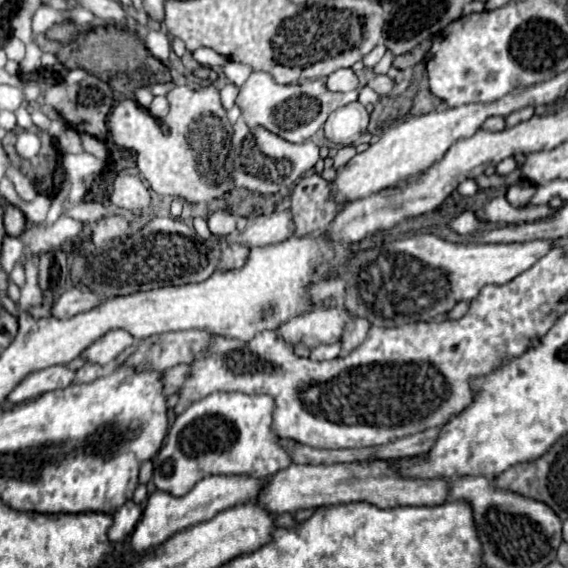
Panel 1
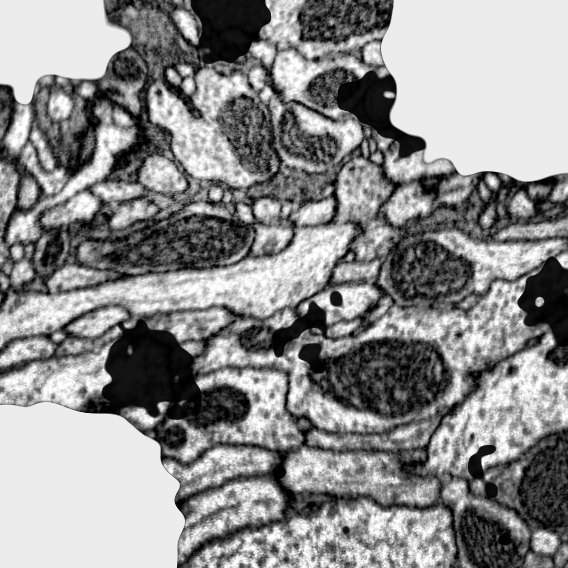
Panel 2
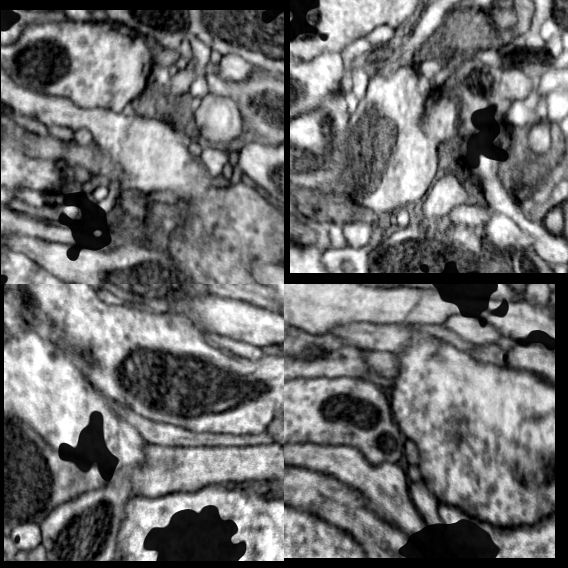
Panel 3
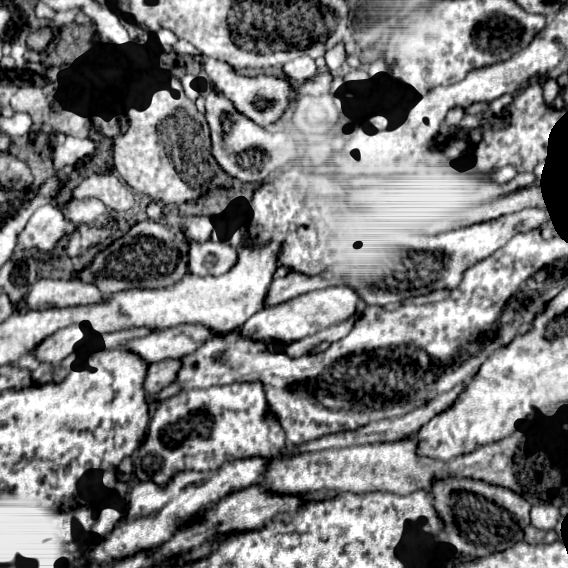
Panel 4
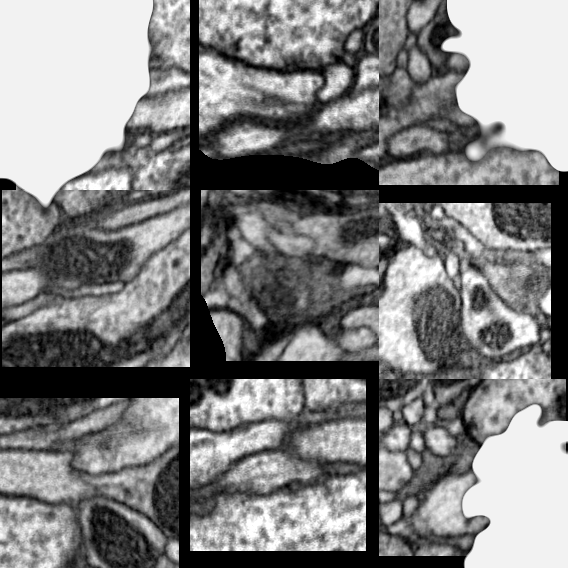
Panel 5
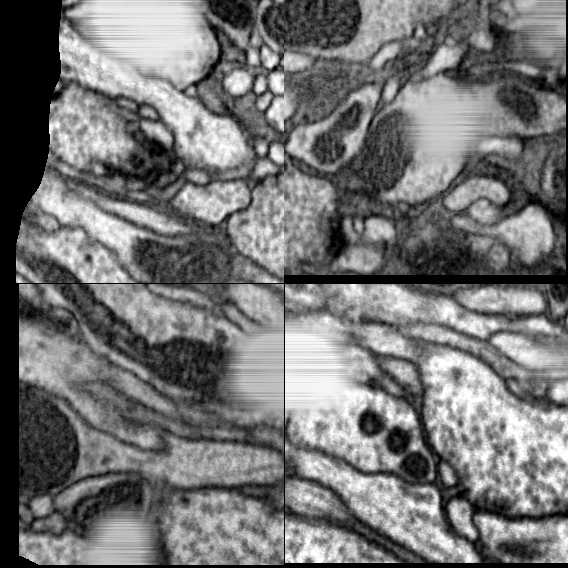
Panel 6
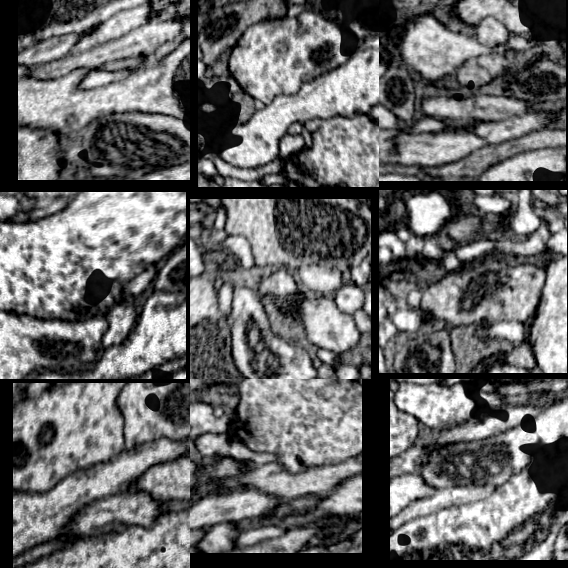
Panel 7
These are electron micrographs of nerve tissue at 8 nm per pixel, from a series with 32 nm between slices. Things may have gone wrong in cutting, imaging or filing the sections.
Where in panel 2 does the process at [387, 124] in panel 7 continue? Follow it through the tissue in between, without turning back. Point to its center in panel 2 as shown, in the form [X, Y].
[23, 273]

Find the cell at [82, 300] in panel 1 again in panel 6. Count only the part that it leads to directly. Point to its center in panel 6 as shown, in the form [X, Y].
[528, 302]

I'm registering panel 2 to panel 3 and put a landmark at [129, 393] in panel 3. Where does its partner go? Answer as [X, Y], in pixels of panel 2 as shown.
[440, 395]

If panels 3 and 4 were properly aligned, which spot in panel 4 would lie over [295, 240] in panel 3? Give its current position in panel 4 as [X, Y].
[255, 236]

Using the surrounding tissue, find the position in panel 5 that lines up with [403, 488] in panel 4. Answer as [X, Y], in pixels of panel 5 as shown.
[52, 496]

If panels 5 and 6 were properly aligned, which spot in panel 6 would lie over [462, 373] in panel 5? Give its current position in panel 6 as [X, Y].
[354, 195]

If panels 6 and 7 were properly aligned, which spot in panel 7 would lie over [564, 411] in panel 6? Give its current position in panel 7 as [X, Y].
[4, 224]

